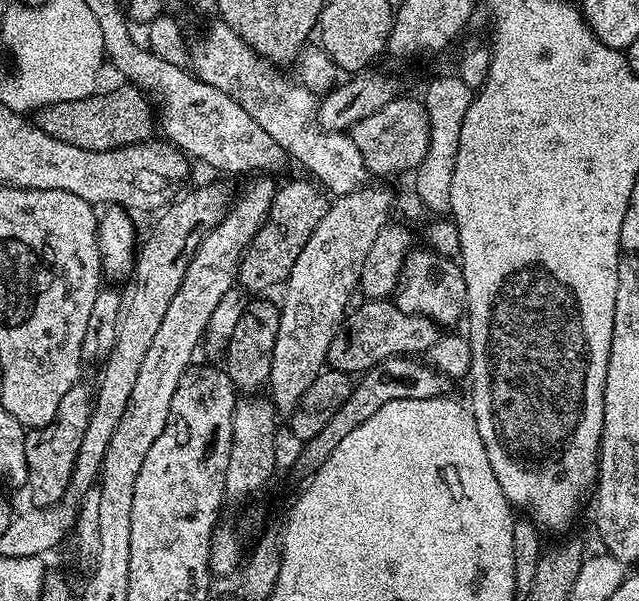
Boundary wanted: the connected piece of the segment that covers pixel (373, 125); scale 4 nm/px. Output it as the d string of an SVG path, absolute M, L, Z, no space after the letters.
M399 95L380 111L368 115L368 119L355 123L352 136L371 174L386 177L389 173L410 173L418 168L429 149L428 111L418 97Z

